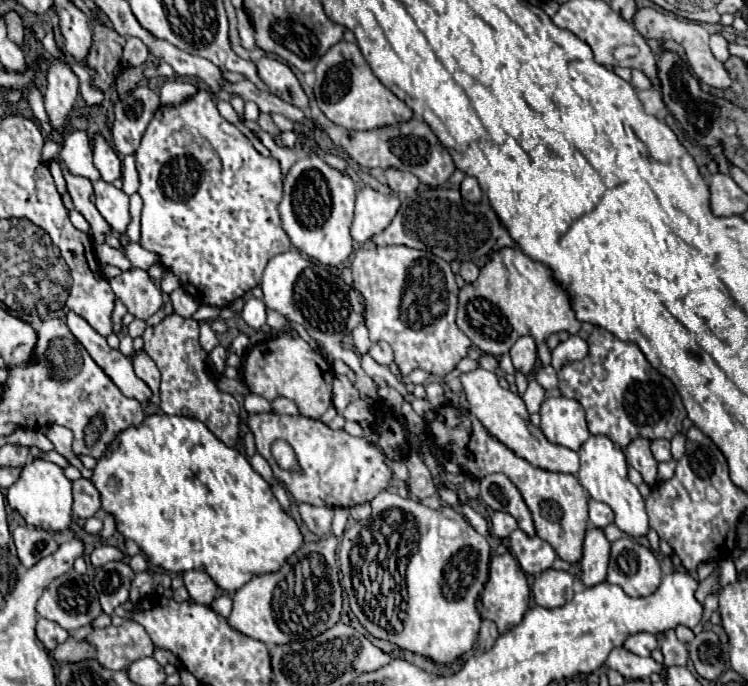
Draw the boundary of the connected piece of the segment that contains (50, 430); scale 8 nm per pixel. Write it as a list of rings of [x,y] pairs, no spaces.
[[[49,424],[49,426],[45,426],[43,428],[43,432],[45,432],[45,436],[53,442],[53,446],[55,446],[55,450],[61,454],[61,456],[65,456],[67,460],[69,460],[69,464],[73,464],[85,478],[91,478],[93,476],[93,472],[91,470],[87,470],[83,464],[81,464],[81,460],[71,452],[71,442],[73,442],[73,432],[69,430],[69,428],[65,428],[65,426],[59,426],[59,424]]]

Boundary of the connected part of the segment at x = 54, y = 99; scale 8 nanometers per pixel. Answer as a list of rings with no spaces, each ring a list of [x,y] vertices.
[[[53,60],[47,72],[45,110],[53,128],[57,128],[61,136],[67,134],[65,124],[69,112],[73,110],[77,94],[79,94],[79,78],[61,60]]]

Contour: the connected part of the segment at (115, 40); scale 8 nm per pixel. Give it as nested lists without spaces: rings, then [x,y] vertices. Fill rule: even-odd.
[[[95,18],[93,44],[85,60],[87,68],[91,66],[95,70],[93,74],[95,88],[105,92],[115,82],[115,70],[121,66],[125,42],[127,40],[119,36],[111,26],[105,26],[99,18]]]

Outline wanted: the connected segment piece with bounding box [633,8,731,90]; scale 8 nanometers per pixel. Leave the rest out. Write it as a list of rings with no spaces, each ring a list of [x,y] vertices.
[[[639,8],[637,10],[637,16],[633,20],[633,26],[637,28],[637,32],[643,36],[643,38],[673,38],[675,42],[679,42],[685,50],[685,56],[689,60],[689,66],[693,68],[695,76],[705,82],[707,86],[713,86],[713,88],[721,88],[721,90],[727,90],[731,86],[731,76],[729,72],[725,70],[723,62],[719,62],[711,50],[709,50],[709,32],[697,24],[697,22],[691,22],[691,20],[685,20],[685,18],[677,18],[669,12],[657,12],[655,8]]]

